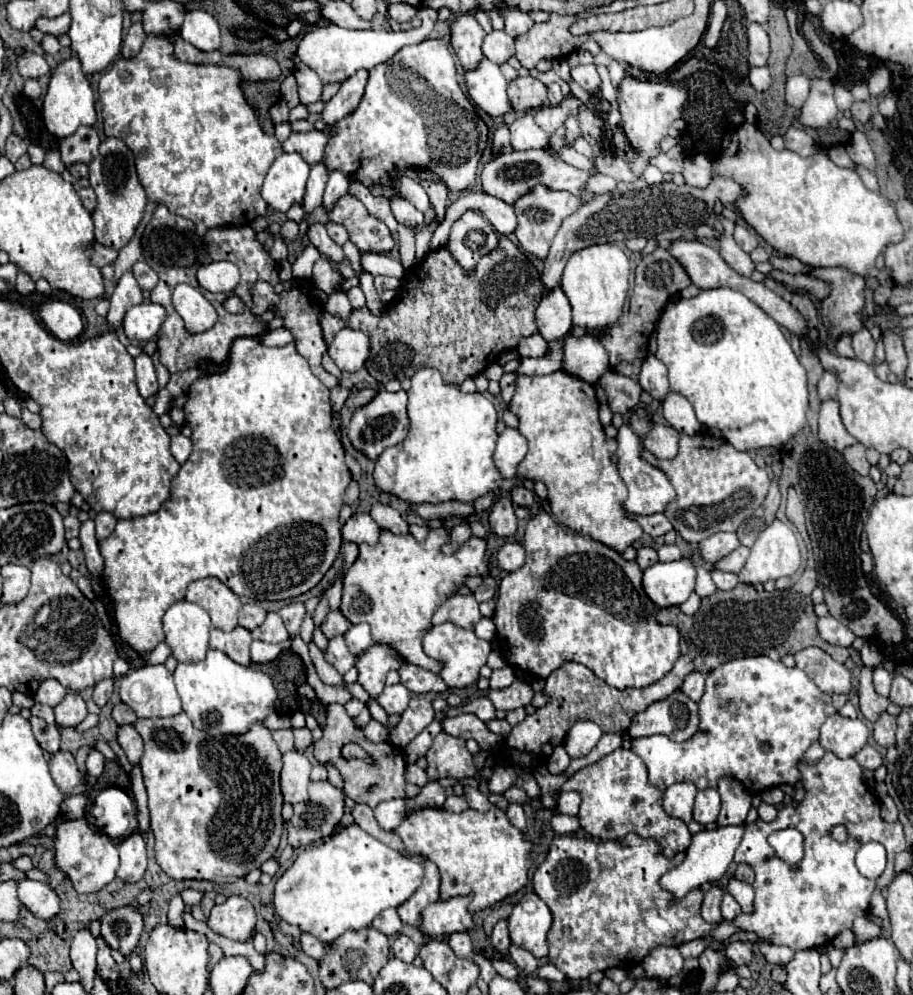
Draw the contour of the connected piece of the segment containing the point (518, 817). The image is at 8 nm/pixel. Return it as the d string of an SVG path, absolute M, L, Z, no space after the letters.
M509 804L507 806L507 818L511 820L513 826L525 830L525 812L523 812L521 804Z

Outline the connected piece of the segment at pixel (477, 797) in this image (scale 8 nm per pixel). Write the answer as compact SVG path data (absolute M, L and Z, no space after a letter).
M465 786L465 800L473 810L479 810L479 812L487 812L493 806L485 794L481 794L477 788L469 788L469 786Z

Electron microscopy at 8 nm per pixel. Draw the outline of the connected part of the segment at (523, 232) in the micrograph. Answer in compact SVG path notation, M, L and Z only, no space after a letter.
M537 186L531 194L519 198L515 202L515 214L517 214L517 230L515 230L515 236L517 236L517 242L523 250L535 254L539 260L545 260L547 258L547 252L549 252L549 246L561 226L561 222L573 214L577 208L581 206L581 200L569 192L553 192L553 190L547 190L543 186Z

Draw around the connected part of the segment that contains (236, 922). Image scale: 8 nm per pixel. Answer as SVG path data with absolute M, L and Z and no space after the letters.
M229 896L223 904L213 906L207 918L207 926L213 932L237 942L247 942L253 934L255 924L257 924L255 908L243 896Z

